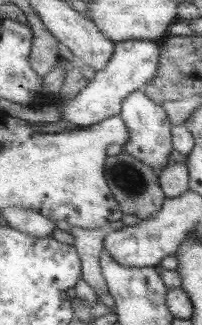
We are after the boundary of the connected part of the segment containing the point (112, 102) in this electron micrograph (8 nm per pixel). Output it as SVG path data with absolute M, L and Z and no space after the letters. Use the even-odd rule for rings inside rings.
M128 39L115 42L106 67L95 72L94 77L88 80L86 86L72 99L59 99L55 102L60 111L60 120L87 127L119 114L124 97L136 89L143 89L154 78L160 44L161 39Z

